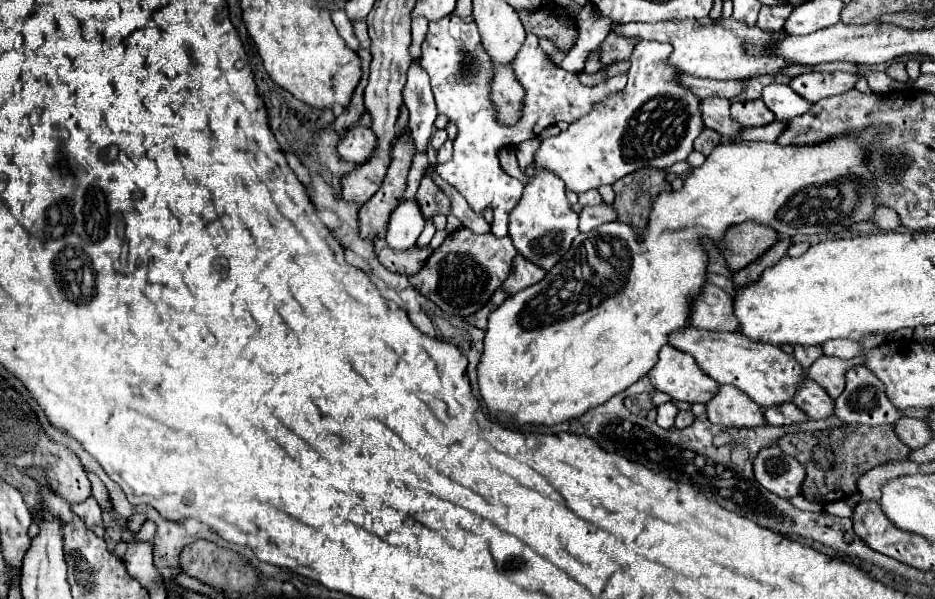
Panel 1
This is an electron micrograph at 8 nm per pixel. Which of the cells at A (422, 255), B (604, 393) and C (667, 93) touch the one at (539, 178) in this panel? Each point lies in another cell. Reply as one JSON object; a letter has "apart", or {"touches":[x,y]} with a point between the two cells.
{"A":"apart","B":{"touches":[564,254]},"C":{"touches":[552,172]}}

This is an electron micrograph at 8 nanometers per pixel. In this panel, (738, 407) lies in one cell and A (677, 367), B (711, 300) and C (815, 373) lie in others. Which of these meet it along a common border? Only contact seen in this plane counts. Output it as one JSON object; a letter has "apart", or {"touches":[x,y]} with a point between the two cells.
{"A":{"touches":[714,396]},"B":"apart","C":"apart"}

